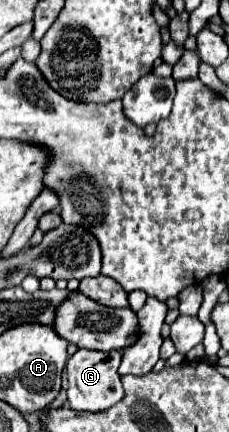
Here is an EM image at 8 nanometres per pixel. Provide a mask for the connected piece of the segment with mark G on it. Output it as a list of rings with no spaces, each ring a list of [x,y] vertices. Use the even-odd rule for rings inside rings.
[[[79,348],[69,360],[67,360],[67,406],[73,410],[87,410],[87,412],[103,412],[111,408],[115,402],[123,398],[123,386],[119,380],[119,362],[121,352],[99,352],[99,350],[85,350]]]

